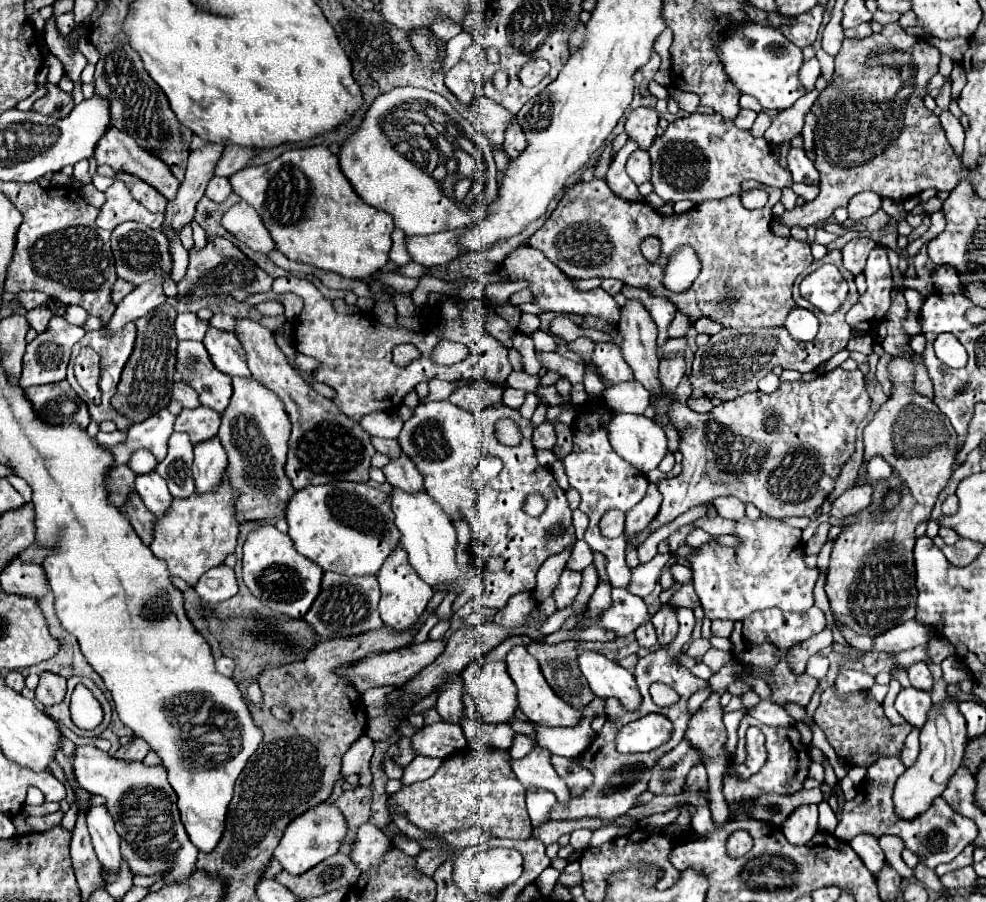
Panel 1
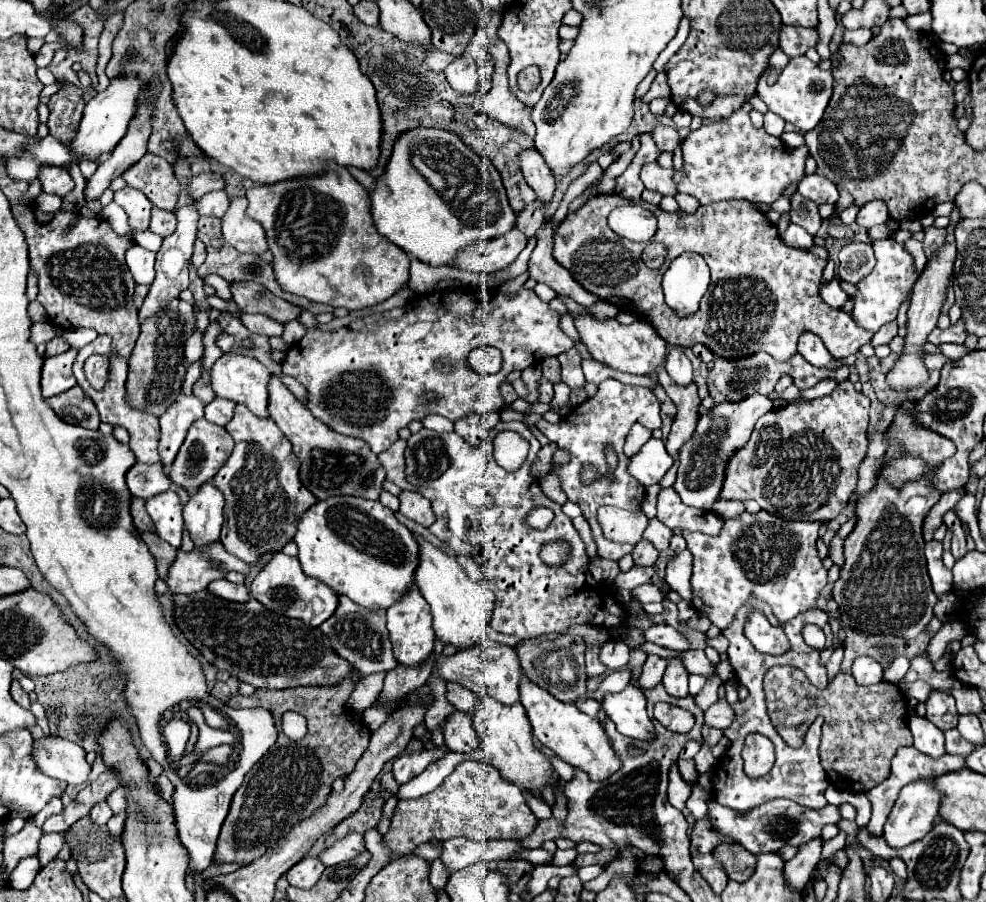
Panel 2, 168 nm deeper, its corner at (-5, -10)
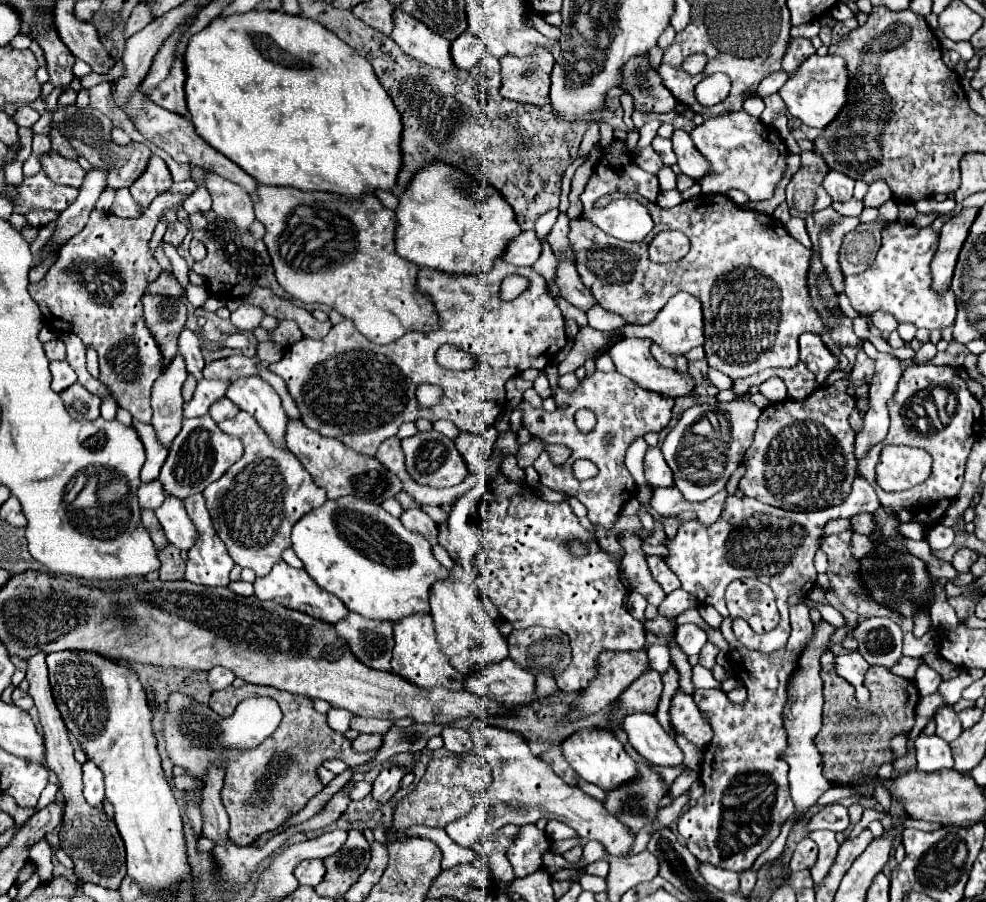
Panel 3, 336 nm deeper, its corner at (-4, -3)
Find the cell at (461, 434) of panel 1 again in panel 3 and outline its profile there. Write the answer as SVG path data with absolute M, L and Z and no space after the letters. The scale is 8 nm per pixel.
M436 430L418 432L416 436L402 440L402 450L406 454L406 470L418 484L432 488L450 488L460 484L468 476L468 468L464 466L464 460L458 454L454 442Z

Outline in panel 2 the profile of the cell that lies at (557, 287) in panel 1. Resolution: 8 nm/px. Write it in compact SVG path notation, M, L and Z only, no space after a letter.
M557 295L557 299L565 303L569 315L575 319L577 333L579 333L581 341L585 343L585 347L589 349L589 353L593 355L595 361L607 363L619 371L625 371L625 373L649 375L665 357L667 343L661 337L657 337L657 331L651 325L647 325L647 321L635 321L631 325L621 325L615 317L599 319L599 317L591 315L587 311L587 307L577 305L573 299L569 299L565 295Z

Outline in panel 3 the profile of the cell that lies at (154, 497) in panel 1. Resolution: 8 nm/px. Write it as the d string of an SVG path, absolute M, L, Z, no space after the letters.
M166 496L164 504L156 510L156 518L162 524L170 544L174 544L180 550L190 550L196 544L198 530L188 518L184 510L184 502L180 498Z

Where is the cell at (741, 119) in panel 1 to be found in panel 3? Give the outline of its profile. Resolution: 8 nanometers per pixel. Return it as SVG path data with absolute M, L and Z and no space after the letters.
M748 98L746 102L744 102L744 108L742 108L746 114L752 114L754 118L760 118L760 114L762 114L762 110L764 110L764 102L762 102L762 98Z

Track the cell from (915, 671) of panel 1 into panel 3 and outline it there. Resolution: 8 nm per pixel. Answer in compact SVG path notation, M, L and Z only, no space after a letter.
M952 706L938 708L934 720L936 720L936 736L944 738L946 742L952 742L962 734L962 726L960 726L958 714L954 712Z

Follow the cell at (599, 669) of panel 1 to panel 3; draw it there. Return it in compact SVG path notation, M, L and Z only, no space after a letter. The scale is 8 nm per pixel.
M630 714L624 718L624 732L634 750L656 766L684 766L684 754L676 740L658 724L652 714Z

